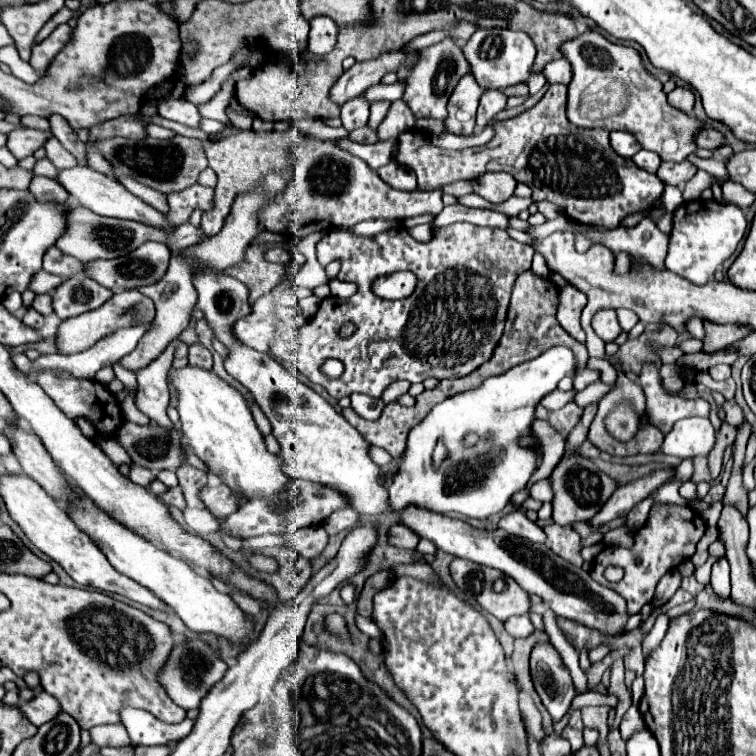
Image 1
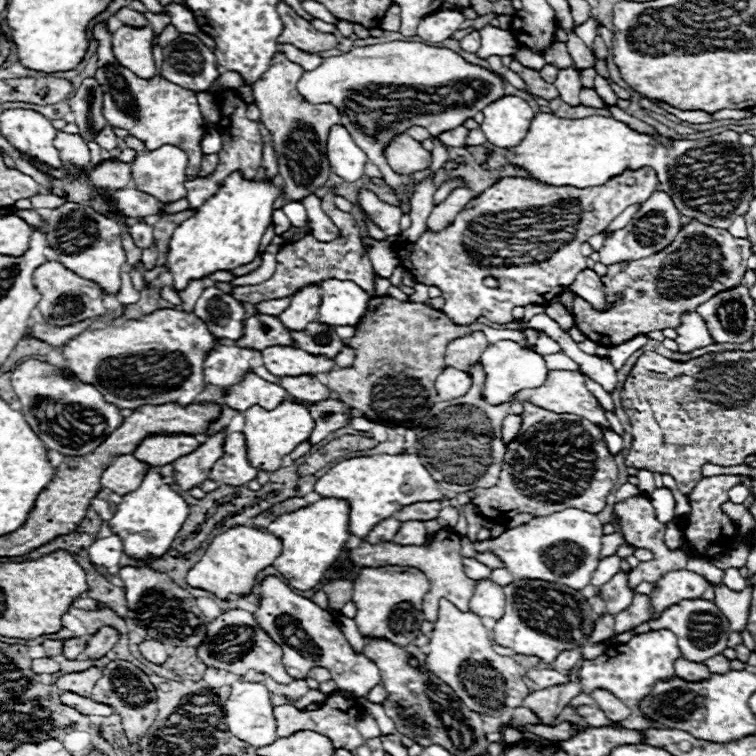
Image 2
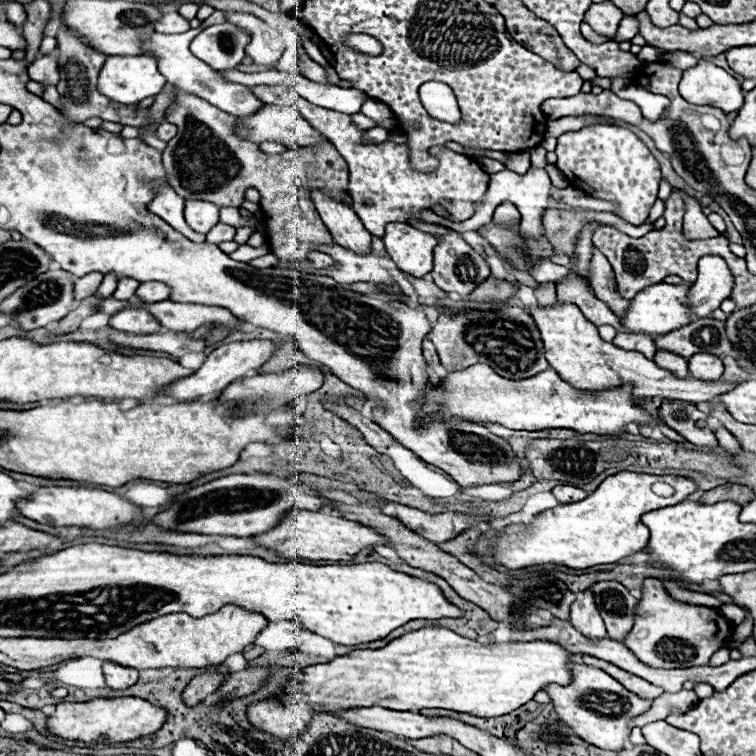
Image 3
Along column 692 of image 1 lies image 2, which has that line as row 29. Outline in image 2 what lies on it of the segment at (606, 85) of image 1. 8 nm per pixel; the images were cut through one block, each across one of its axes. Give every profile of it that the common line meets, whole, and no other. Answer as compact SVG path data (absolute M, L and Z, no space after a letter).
M122 26L112 34L114 58L140 78L154 78L156 66L152 60L152 28Z

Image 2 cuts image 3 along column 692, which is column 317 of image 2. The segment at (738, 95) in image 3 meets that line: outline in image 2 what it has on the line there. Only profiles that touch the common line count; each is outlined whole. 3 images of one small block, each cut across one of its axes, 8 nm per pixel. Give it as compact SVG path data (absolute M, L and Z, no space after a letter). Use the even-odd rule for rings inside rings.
M398 40L324 58L318 68L302 74L296 88L310 104L330 102L338 108L342 126L350 132L352 140L364 150L368 160L380 168L384 182L400 190L398 198L404 214L410 212L410 200L402 176L396 174L382 156L384 144L410 126L426 126L432 136L440 136L442 132L462 126L468 118L474 118L474 114L492 104L492 100L506 96L502 80L496 74L464 62L456 52L432 48L422 42ZM366 86L394 86L394 92L378 96L378 100L362 100L362 88Z

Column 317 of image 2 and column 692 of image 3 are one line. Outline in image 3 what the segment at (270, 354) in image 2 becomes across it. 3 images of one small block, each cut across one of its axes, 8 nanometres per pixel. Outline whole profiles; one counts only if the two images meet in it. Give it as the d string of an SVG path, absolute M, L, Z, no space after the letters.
M694 354L688 358L688 370L694 378L698 380L706 380L706 382L712 382L712 380L718 380L722 376L722 360L712 356L712 354Z

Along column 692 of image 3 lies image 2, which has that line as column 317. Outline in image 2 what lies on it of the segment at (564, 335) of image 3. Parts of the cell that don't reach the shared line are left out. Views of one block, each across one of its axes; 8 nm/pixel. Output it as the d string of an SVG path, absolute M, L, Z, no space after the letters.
M286 376L280 380L280 386L288 390L290 396L294 396L300 402L316 404L320 400L328 398L328 388L314 376Z

